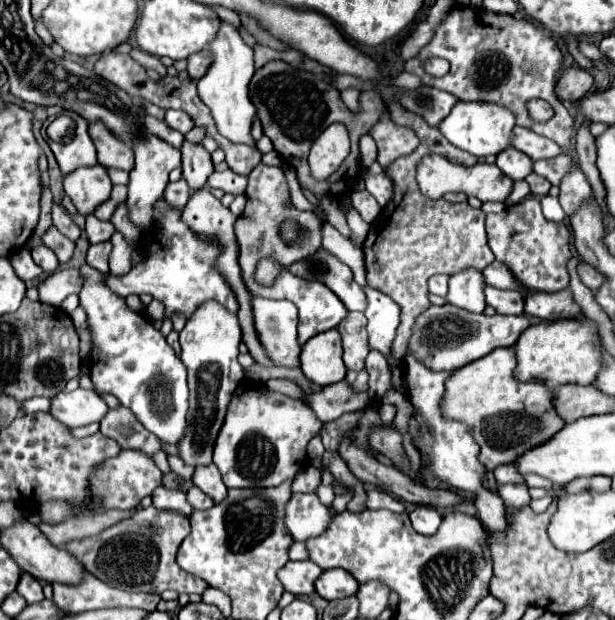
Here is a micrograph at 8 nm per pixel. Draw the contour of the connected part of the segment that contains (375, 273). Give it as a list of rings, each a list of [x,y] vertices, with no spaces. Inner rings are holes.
[[[389,103],[391,119],[397,125],[411,127],[417,137],[421,139],[419,147],[411,153],[411,157],[393,161],[393,167],[389,169],[389,177],[395,185],[393,203],[383,209],[383,215],[371,225],[371,231],[367,235],[367,241],[363,245],[365,253],[365,265],[367,265],[367,283],[373,289],[379,289],[381,293],[389,295],[393,301],[401,305],[401,327],[397,329],[397,339],[393,351],[397,351],[397,359],[405,355],[409,339],[413,335],[413,323],[415,319],[425,313],[431,307],[429,291],[427,291],[427,279],[435,273],[454,275],[467,269],[479,269],[483,271],[489,263],[495,261],[493,251],[487,245],[487,233],[485,233],[485,213],[481,209],[473,209],[471,205],[453,205],[443,199],[431,201],[421,195],[415,173],[417,163],[429,155],[429,153],[445,153],[449,161],[455,161],[459,165],[475,165],[477,157],[453,147],[439,129],[433,129],[421,119],[419,115],[413,115],[399,103]]]

